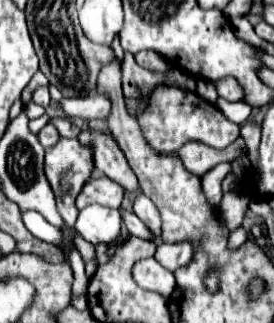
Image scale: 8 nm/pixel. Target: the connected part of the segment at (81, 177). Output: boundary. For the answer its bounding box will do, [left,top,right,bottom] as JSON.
[44,138,94,226]

